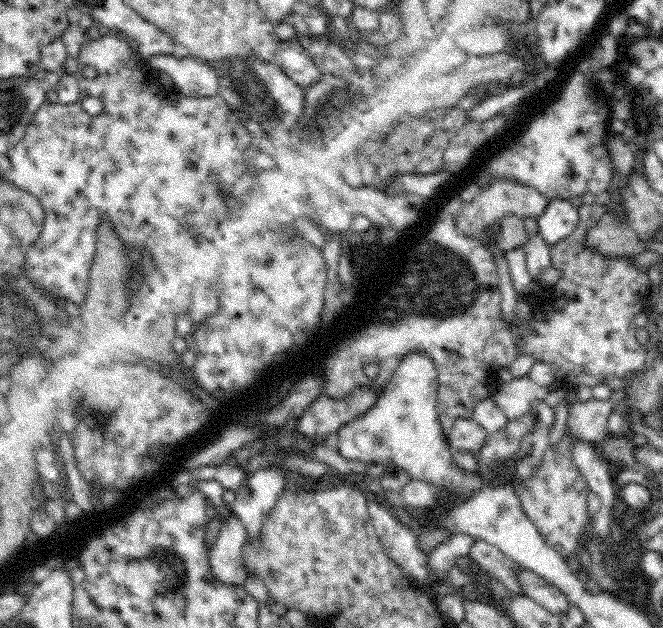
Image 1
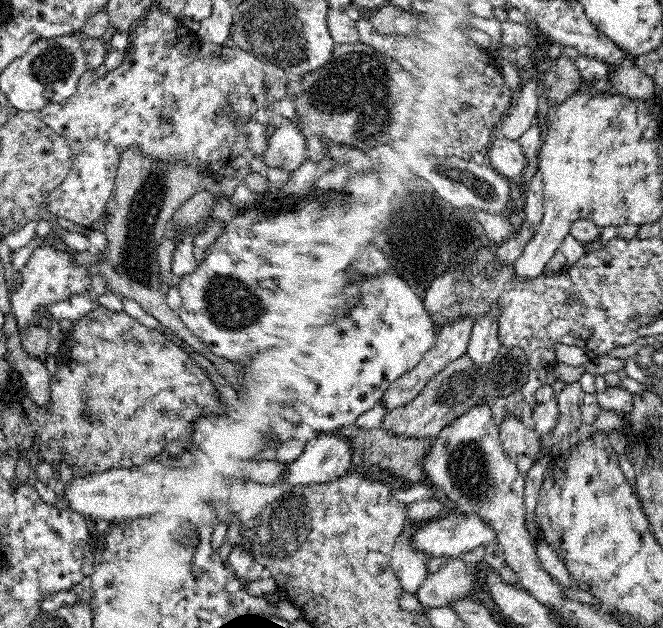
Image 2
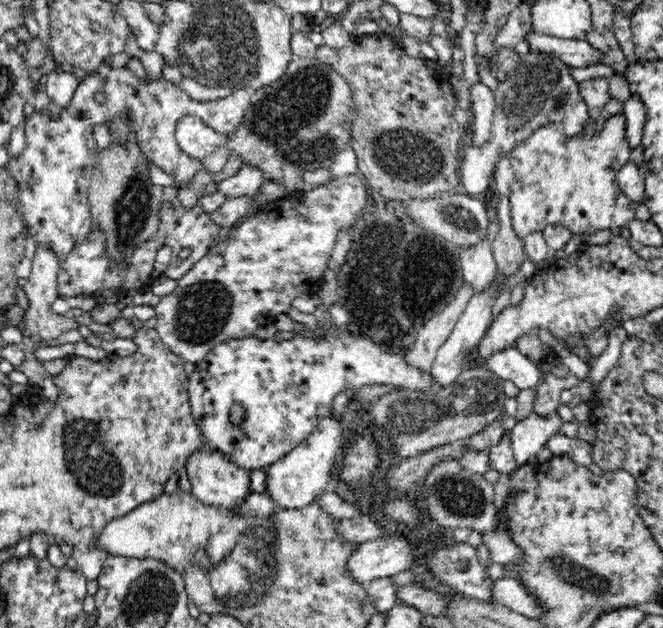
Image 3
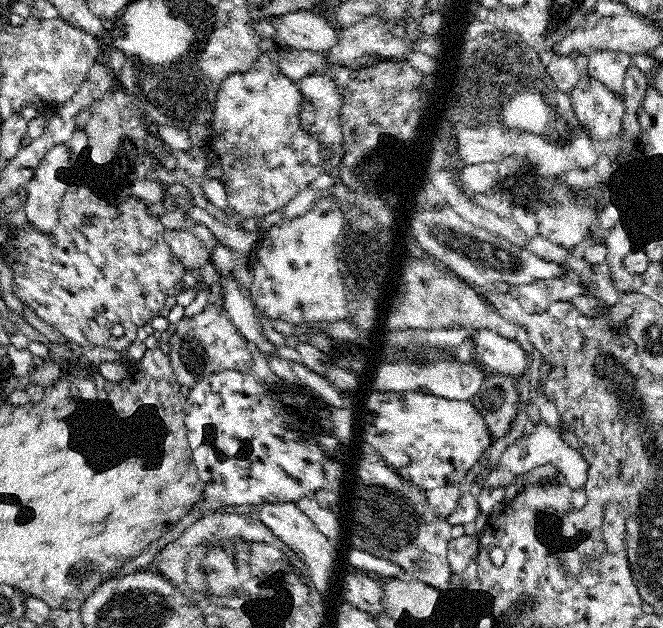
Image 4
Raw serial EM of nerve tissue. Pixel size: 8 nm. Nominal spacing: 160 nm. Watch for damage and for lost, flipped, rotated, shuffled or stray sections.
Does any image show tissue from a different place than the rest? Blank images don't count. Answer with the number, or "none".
none

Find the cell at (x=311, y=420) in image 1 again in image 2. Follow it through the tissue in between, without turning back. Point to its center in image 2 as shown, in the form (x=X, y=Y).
(x=448, y=394)

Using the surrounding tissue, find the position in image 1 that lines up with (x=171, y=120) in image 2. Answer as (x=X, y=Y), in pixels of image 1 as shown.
(x=144, y=168)

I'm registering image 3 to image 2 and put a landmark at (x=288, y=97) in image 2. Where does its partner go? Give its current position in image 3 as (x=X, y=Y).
(x=252, y=117)

